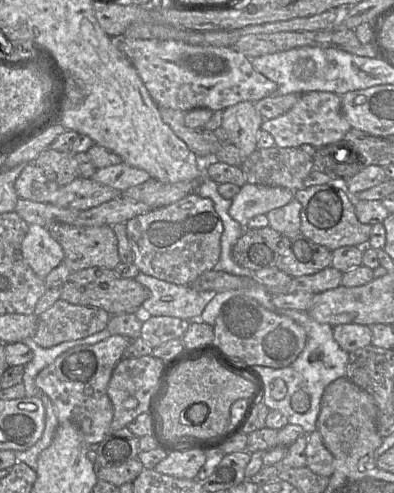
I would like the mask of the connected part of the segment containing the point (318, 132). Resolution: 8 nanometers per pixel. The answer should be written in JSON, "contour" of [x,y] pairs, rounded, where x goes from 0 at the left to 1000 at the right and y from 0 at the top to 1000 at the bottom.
{"contour":[[[789,185],[766,191],[756,207],[726,229],[668,243],[662,262],[685,270],[698,294],[711,300],[784,292],[805,302],[873,284],[893,256],[868,221],[865,195],[840,187]]]}

